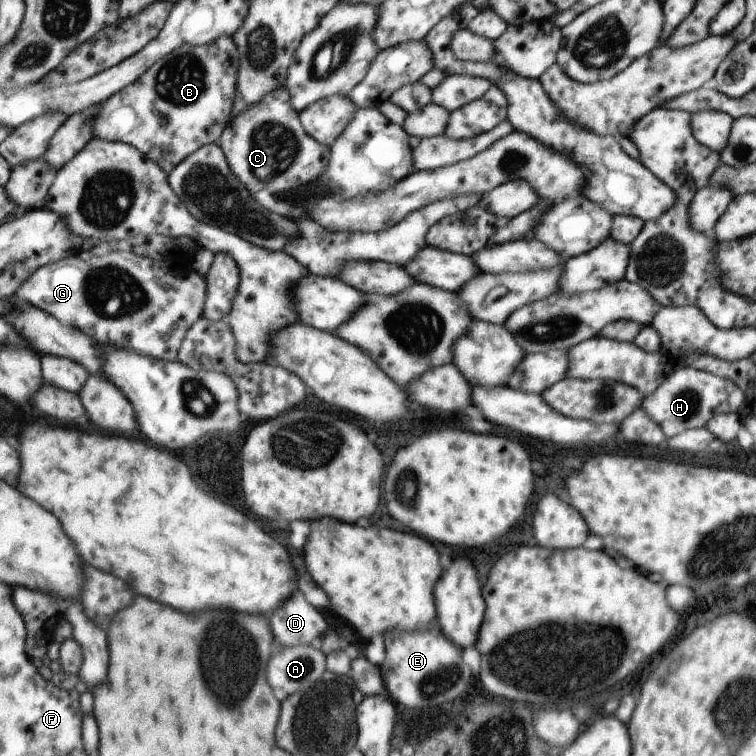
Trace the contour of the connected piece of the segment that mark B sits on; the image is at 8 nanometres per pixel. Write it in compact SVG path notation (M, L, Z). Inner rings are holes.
M221 36L207 45L182 45L157 60L133 83L109 96L92 118L92 136L133 146L168 174L201 146L219 141L232 119L232 99L235 97L237 76L239 58L235 40L229 36Z

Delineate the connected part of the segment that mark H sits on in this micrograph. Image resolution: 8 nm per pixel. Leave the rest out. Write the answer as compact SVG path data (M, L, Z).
M693 365L674 366L671 375L652 394L643 396L639 409L659 425L666 440L685 430L704 427L715 414L737 413L743 400L741 388L723 376L713 375Z

